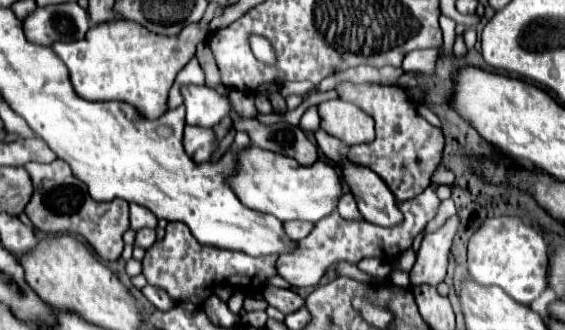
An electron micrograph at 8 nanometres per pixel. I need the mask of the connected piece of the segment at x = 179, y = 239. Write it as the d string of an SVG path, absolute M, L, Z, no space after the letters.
M175 221L175 223L167 225L167 233L165 233L163 241L155 243L145 253L145 257L143 257L143 275L147 277L149 285L165 289L173 301L191 301L191 299L195 299L199 303L199 301L203 301L207 297L207 289L211 287L211 291L213 291L213 285L217 285L217 283L243 287L245 291L259 291L259 289L263 289L265 287L265 279L275 275L275 261L277 261L275 255L269 255L269 257L249 257L249 255L239 253L239 251L225 251L225 249L217 249L217 247L211 247L211 245L201 245L189 233L189 227L185 223Z

